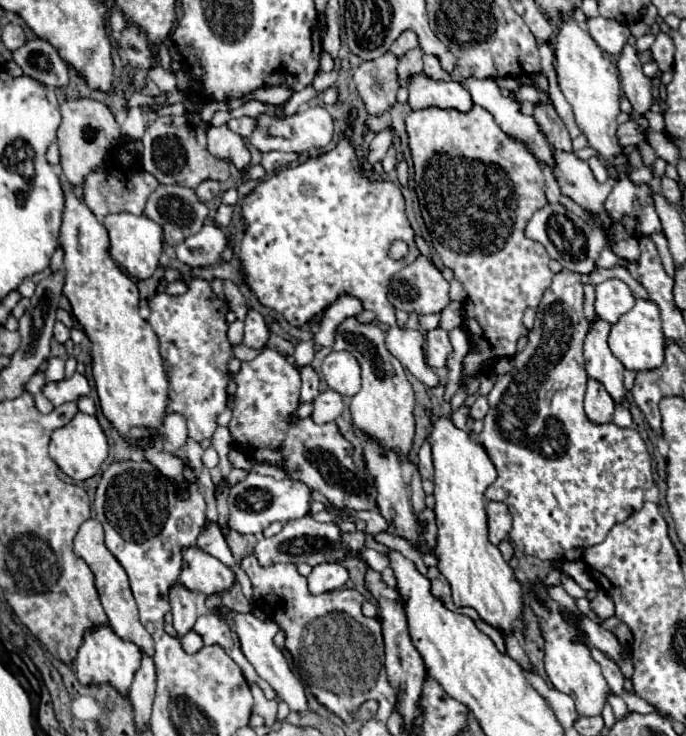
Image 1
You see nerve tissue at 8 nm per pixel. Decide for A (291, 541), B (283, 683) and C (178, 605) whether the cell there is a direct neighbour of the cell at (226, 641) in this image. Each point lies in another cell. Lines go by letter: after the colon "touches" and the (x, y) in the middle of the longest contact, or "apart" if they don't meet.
A: apart
B: touches (246, 657)
C: touches (198, 617)

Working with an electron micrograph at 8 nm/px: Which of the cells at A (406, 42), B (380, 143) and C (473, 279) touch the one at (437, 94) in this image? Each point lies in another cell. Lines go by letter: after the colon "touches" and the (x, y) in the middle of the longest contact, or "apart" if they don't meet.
A: apart
B: apart
C: touches (443, 108)

